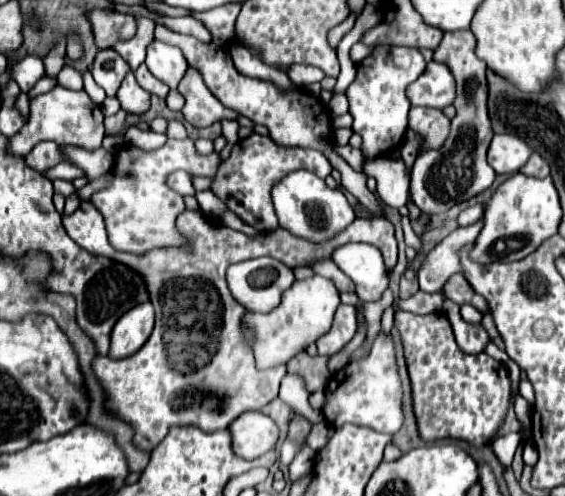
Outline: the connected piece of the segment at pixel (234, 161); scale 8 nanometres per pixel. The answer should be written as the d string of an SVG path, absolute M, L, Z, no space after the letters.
M251 133L245 139L239 139L233 145L231 157L219 165L217 177L211 185L211 191L227 205L229 211L239 215L247 225L255 227L257 231L267 231L277 227L277 215L271 203L271 189L279 183L281 177L289 175L291 171L311 171L325 179L331 173L331 163L327 157L315 149L301 149L301 147L281 147L265 135Z

